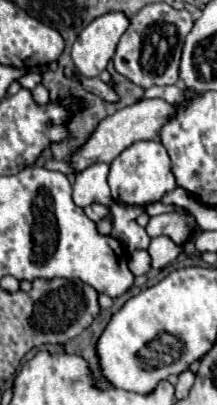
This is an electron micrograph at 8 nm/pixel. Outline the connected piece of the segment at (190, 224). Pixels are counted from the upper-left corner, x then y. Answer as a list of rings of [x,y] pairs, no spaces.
[[[164,212],[160,216],[152,216],[146,226],[150,238],[168,236],[178,246],[184,246],[184,242],[188,242],[196,230],[198,224],[188,212]]]

